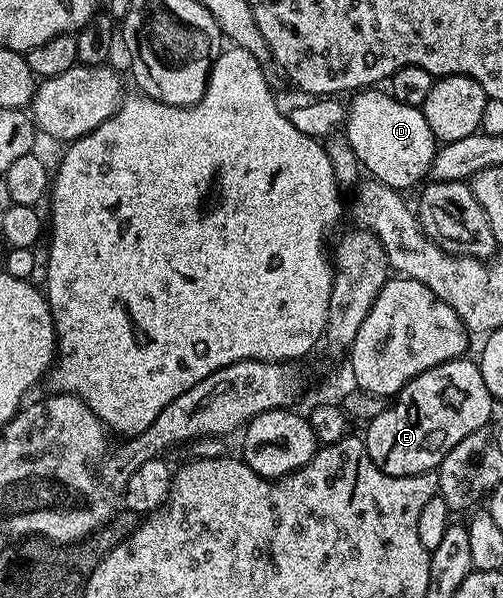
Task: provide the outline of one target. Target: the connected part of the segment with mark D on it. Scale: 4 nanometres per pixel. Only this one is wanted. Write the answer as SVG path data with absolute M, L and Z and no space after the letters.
M373 86L358 91L348 101L343 139L355 150L355 158L372 179L398 190L416 189L429 176L429 167L439 147L420 108L407 106L388 91Z

